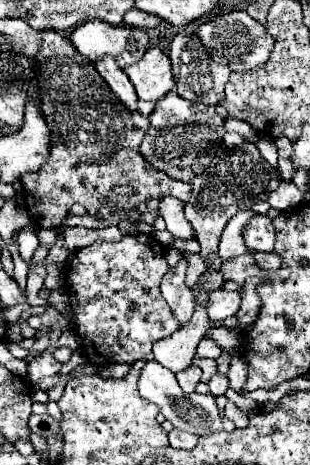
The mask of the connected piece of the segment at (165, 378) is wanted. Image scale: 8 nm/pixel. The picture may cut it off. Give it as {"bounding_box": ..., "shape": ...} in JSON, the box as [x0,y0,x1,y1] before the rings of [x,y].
{"bounding_box":[139,361,223,437],"shape":[[[157,361],[145,363],[141,377],[139,377],[139,395],[145,397],[147,401],[157,403],[161,407],[161,413],[181,431],[189,431],[189,433],[199,435],[199,437],[207,437],[207,435],[223,431],[223,421],[221,421],[223,415],[221,415],[219,407],[215,407],[215,397],[211,393],[207,393],[207,395],[201,395],[201,393],[183,395],[175,375],[169,369],[165,369],[163,365],[159,365]]]}

